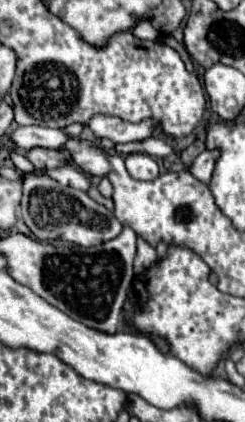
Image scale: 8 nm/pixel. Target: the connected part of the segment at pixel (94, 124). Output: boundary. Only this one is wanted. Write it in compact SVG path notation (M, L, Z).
M97 113L89 119L89 129L99 139L107 137L113 143L129 143L129 141L143 141L143 139L151 137L155 131L155 121L145 119L141 123L131 123L131 121L123 121L119 117L113 117L113 115Z

